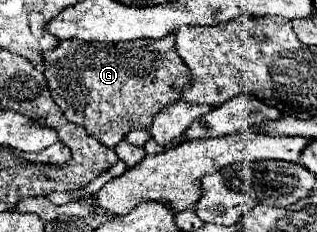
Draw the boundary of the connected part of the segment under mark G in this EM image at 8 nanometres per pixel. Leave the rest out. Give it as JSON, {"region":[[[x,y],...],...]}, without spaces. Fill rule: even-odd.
{"region":[[[174,35],[164,37],[162,41],[136,39],[118,45],[66,39],[60,41],[56,49],[46,53],[44,67],[50,91],[54,93],[54,101],[64,111],[64,117],[74,125],[84,127],[88,135],[96,137],[110,149],[114,149],[116,143],[130,131],[150,129],[154,115],[178,101],[182,89],[190,83],[190,69],[186,69],[186,63],[178,57],[178,53],[174,53]]]}

